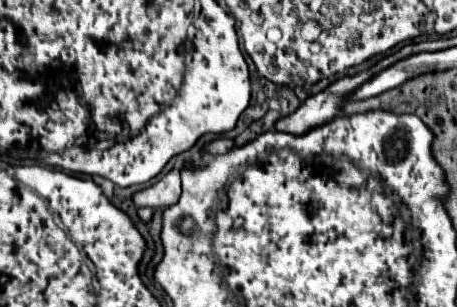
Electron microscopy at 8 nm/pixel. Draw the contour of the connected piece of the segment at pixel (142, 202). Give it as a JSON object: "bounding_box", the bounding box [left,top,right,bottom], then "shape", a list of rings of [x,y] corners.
{"bounding_box":[132,169,180,211],"shape":[[[172,169],[164,179],[160,179],[152,187],[146,187],[146,189],[134,193],[132,203],[136,209],[152,207],[156,211],[156,209],[164,209],[164,207],[176,203],[178,197],[180,197],[180,173],[178,173],[178,169]]]}

